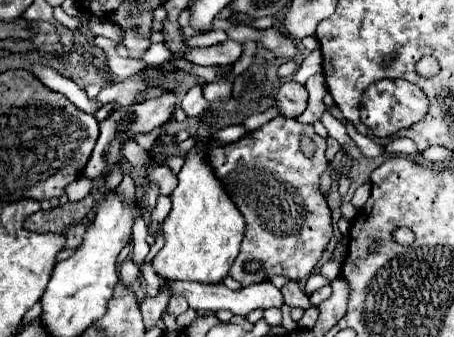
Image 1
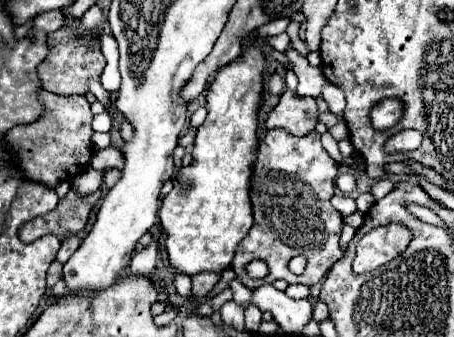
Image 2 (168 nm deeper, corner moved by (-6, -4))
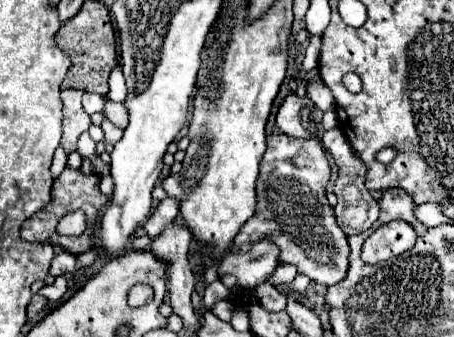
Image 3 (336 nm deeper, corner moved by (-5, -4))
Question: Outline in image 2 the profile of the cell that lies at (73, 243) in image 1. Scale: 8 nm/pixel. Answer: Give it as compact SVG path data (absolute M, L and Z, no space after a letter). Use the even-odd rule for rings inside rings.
M78 236L64 238L64 240L62 240L62 246L60 246L58 254L56 254L56 262L66 264L66 260L68 260L76 250L78 250L78 246L80 246L80 238L78 238Z

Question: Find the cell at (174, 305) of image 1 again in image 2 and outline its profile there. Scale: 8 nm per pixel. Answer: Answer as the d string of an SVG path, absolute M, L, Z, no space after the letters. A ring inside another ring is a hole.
M200 272L198 276L192 276L192 294L194 298L204 298L220 280L220 274L216 272Z

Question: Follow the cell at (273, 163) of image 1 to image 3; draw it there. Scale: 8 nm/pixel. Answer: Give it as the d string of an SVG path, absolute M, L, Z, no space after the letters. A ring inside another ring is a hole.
M285 134L267 136L267 152L263 154L257 178L257 210L237 234L235 246L269 238L279 248L279 266L293 264L299 274L309 276L313 282L325 286L337 284L345 278L349 268L349 244L345 232L337 226L333 206L325 196L329 176L331 168L321 140L289 138ZM309 212L315 216L315 226L307 224L311 222L307 220Z

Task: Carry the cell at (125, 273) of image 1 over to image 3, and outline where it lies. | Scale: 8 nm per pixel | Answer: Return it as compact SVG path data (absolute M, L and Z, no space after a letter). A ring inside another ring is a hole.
M167 196L165 200L161 200L161 204L155 208L153 216L143 224L143 228L145 228L147 236L151 238L151 242L153 242L155 238L159 238L161 232L163 232L169 224L173 224L173 222L177 220L177 216L179 216L179 212L177 212L177 200L169 198L169 196Z

